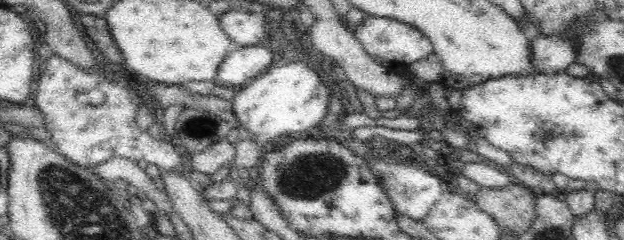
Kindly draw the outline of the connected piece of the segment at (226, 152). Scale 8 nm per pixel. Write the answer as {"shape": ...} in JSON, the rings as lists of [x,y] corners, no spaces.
{"shape":[[[55,54],[50,59],[43,61],[40,71],[41,78],[37,82],[37,92],[35,92],[35,99],[31,100],[31,105],[37,106],[37,109],[41,111],[42,127],[51,134],[52,146],[74,164],[92,169],[107,159],[121,157],[135,162],[145,160],[145,162],[157,165],[160,170],[171,170],[181,166],[205,175],[214,174],[224,166],[230,168],[233,164],[236,147],[233,147],[226,138],[212,144],[203,152],[185,153],[169,136],[155,139],[146,130],[141,129],[135,123],[135,111],[139,105],[147,105],[154,117],[158,116],[158,111],[149,103],[149,99],[146,101],[146,98],[142,98],[140,94],[133,91],[130,84],[126,84],[126,82],[114,82],[113,79],[109,79],[101,73],[89,73]]]}

